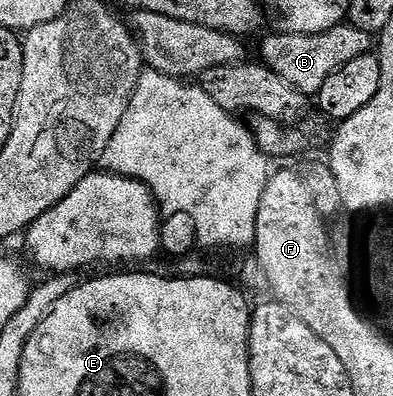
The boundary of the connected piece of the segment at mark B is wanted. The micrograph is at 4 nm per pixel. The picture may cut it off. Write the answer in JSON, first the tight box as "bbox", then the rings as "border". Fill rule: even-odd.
{"bbox":[260,23,374,97],"border":[[[343,23],[320,33],[282,33],[270,34],[260,47],[261,62],[276,71],[285,82],[292,84],[303,96],[314,97],[324,87],[329,75],[344,64],[371,52],[374,47],[373,36],[360,31],[355,25]]]}

